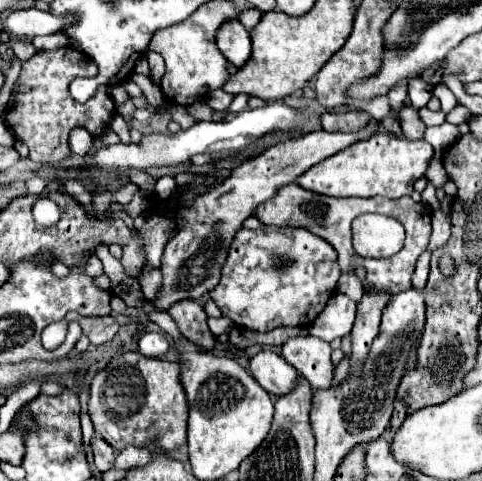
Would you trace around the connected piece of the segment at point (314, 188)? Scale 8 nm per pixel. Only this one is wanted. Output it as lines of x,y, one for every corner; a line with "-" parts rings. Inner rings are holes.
379,132
377,136
371,136
369,140
361,140
353,144
351,148
345,148
331,158
315,164
305,172
297,182
311,192
327,194
327,196
361,196
361,198
401,198
413,194
413,184
417,178
421,178
427,170
427,164
433,156
431,144
425,140
407,140
397,138
385,132

